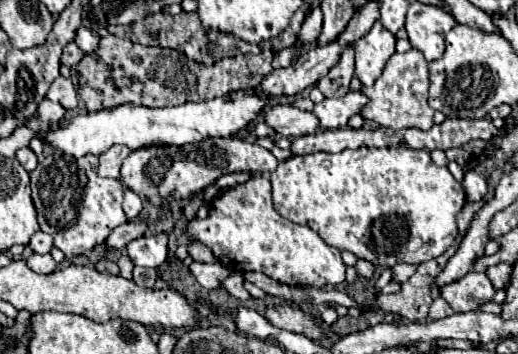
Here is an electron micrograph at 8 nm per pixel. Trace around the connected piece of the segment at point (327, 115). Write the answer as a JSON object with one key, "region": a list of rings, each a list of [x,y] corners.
{"region":[[[349,92],[343,98],[325,98],[321,104],[315,104],[313,114],[319,118],[321,130],[335,130],[347,126],[347,120],[353,114],[361,112],[367,98],[361,92]]]}

